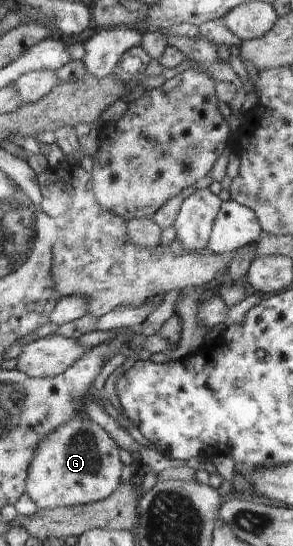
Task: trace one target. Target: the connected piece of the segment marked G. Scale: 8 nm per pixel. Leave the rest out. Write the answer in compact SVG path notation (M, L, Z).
M81 413L41 441L37 449L37 457L33 457L32 468L28 471L27 495L37 503L40 510L54 510L62 507L75 507L75 505L87 505L103 501L111 496L117 489L119 471L122 464L119 463L119 449L115 441L111 441L95 423L85 419L87 415Z

